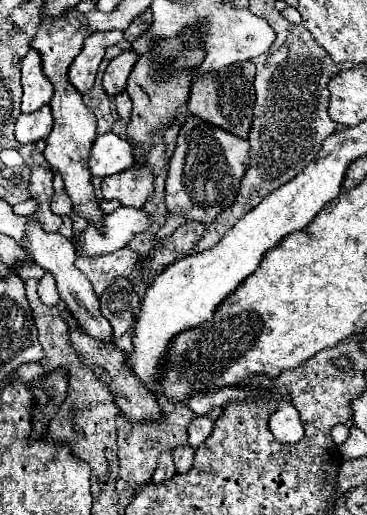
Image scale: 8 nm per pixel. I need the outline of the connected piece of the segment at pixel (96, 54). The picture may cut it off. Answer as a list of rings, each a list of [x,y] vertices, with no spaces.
[[[102,31],[86,37],[80,55],[72,61],[68,69],[68,79],[80,93],[86,93],[92,89],[98,73],[98,65],[104,57],[104,49],[110,45],[116,45],[122,39],[124,39],[122,31]]]

